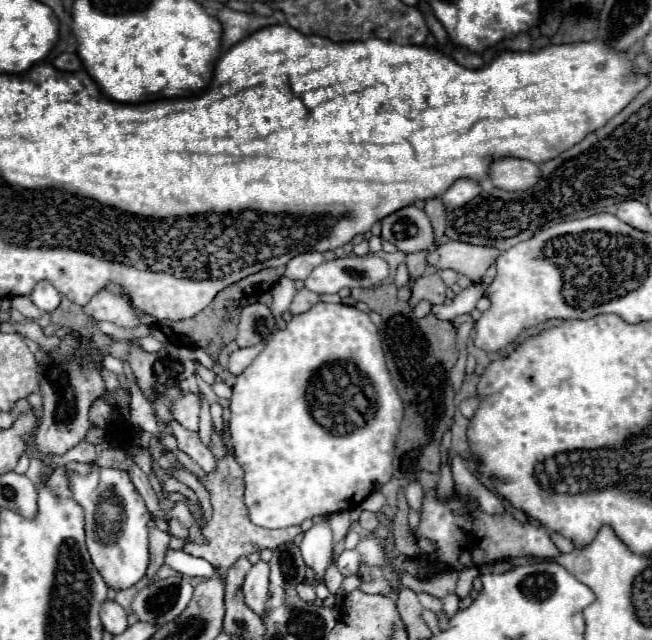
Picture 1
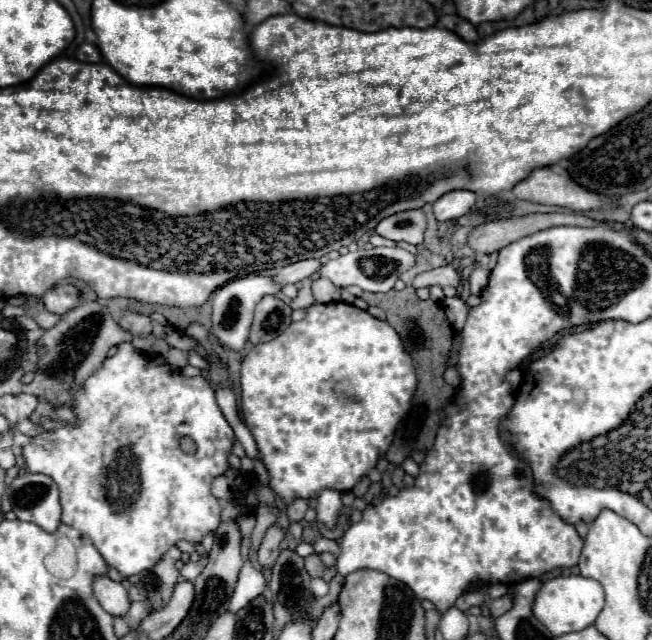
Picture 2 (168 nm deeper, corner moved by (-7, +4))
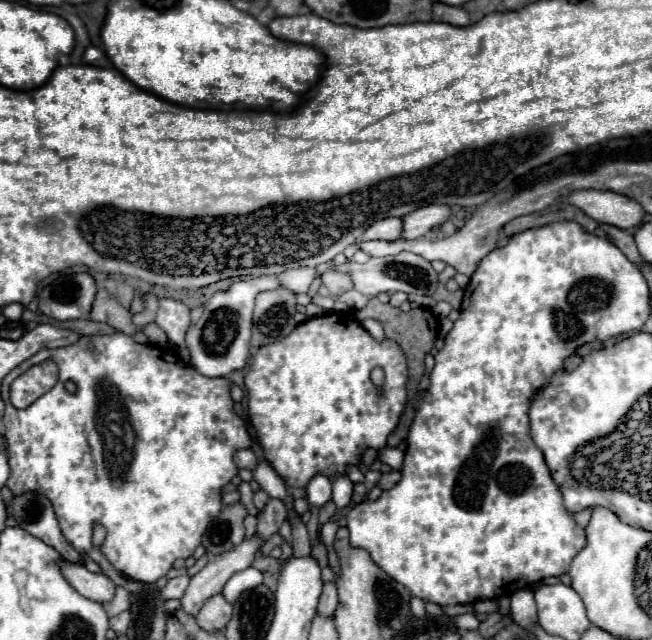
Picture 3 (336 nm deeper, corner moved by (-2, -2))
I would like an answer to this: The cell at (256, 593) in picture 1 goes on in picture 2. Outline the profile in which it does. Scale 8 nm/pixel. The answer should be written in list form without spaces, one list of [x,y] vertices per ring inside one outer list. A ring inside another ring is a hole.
[[[273,524],[273,526],[265,532],[263,542],[261,542],[261,546],[259,546],[259,552],[257,552],[257,562],[261,564],[263,570],[267,570],[267,568],[271,568],[271,566],[275,564],[275,560],[277,560],[277,556],[279,556],[279,552],[281,552],[279,544],[281,544],[283,538],[285,538],[285,530],[283,530],[281,526],[277,526],[277,524]]]

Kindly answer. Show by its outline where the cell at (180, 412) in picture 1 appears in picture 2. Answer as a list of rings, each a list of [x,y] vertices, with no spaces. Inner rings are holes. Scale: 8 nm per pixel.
[[[121,342],[117,348],[117,354],[107,358],[101,368],[97,368],[91,376],[87,376],[81,384],[79,390],[73,392],[73,414],[75,414],[75,424],[71,422],[61,422],[57,418],[51,418],[51,412],[55,412],[57,404],[47,400],[47,398],[39,398],[37,408],[29,414],[29,422],[35,426],[35,434],[29,434],[29,442],[23,448],[23,458],[25,458],[25,466],[27,472],[39,472],[45,476],[51,476],[55,480],[55,484],[59,486],[61,492],[61,506],[63,506],[63,522],[67,526],[71,526],[73,530],[79,532],[79,536],[83,536],[87,542],[91,542],[99,554],[103,556],[103,560],[107,562],[107,566],[113,566],[119,570],[121,576],[133,576],[139,574],[143,570],[153,568],[157,562],[161,562],[161,558],[165,556],[165,552],[175,546],[179,540],[187,540],[191,544],[199,544],[203,540],[205,534],[211,534],[217,530],[219,522],[221,522],[221,502],[211,494],[211,482],[213,478],[221,476],[227,472],[229,462],[227,456],[231,454],[233,448],[233,428],[227,424],[225,416],[221,414],[217,402],[215,402],[215,392],[209,384],[209,380],[205,378],[205,374],[199,376],[183,376],[175,366],[161,362],[159,358],[151,358],[149,354],[141,354],[133,348],[131,342]],[[187,436],[197,444],[197,450],[193,454],[187,454],[181,450],[179,440]],[[47,442],[53,442],[53,448],[47,448]],[[113,462],[113,466],[109,466]],[[109,470],[111,470],[111,488],[109,488]]]

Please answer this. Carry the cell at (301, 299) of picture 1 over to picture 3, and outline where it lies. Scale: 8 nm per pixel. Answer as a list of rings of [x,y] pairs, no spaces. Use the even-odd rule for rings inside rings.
[[[324,272],[320,276],[322,280],[322,286],[326,288],[326,292],[330,296],[340,296],[342,292],[350,290],[352,288],[352,280],[348,274],[340,274],[340,272]]]

